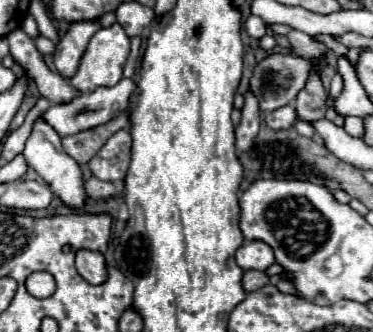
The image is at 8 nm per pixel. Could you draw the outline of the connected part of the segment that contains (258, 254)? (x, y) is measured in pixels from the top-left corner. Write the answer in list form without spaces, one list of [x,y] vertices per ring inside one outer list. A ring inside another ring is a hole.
[[[251,240],[237,250],[235,260],[243,270],[267,270],[275,262],[275,254],[269,244]]]

